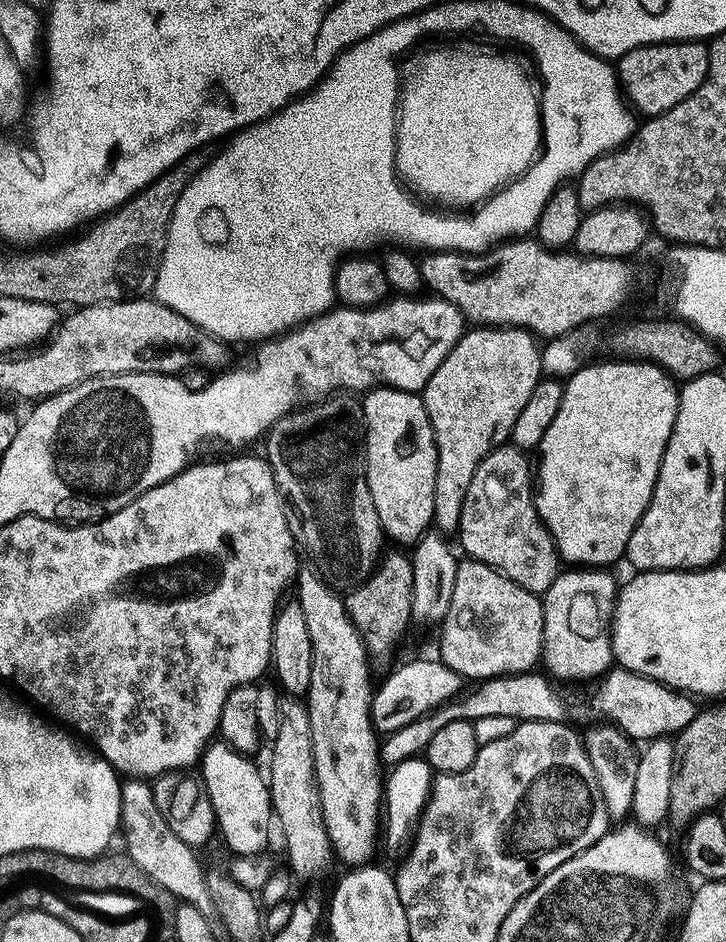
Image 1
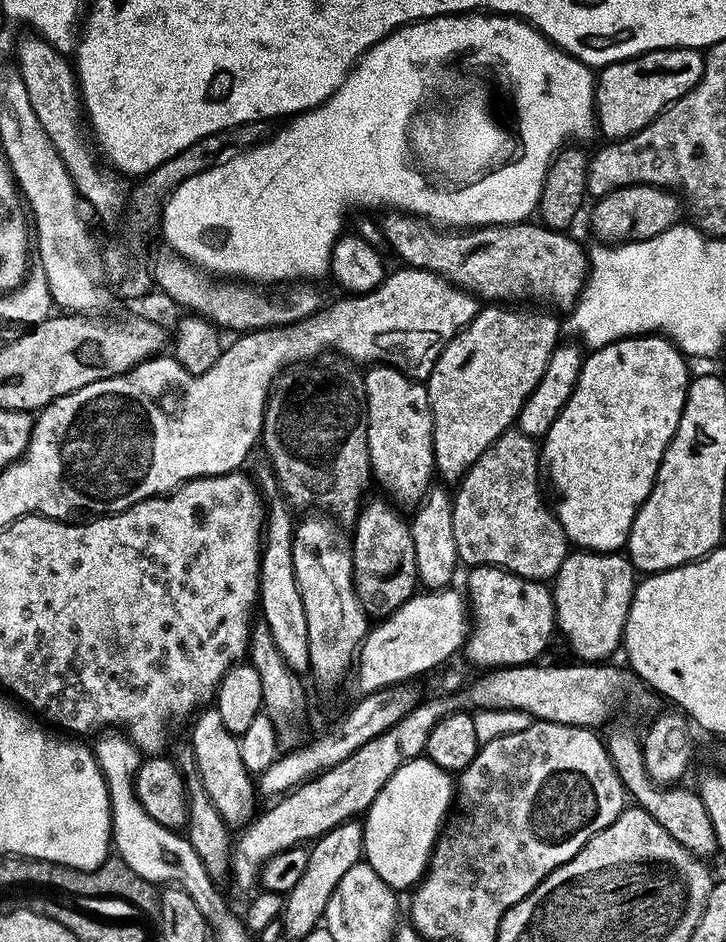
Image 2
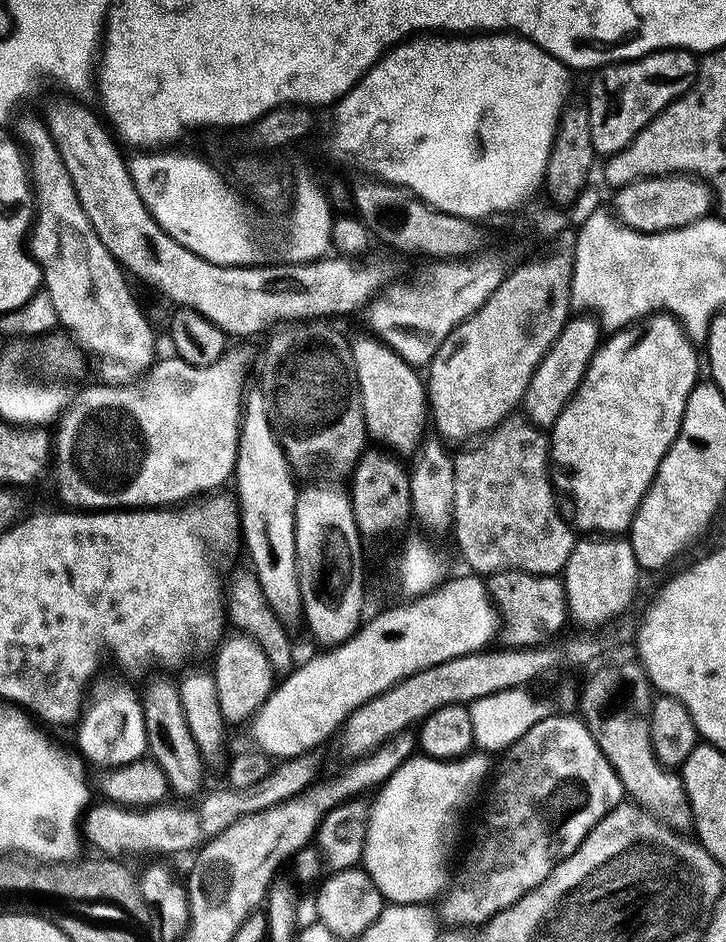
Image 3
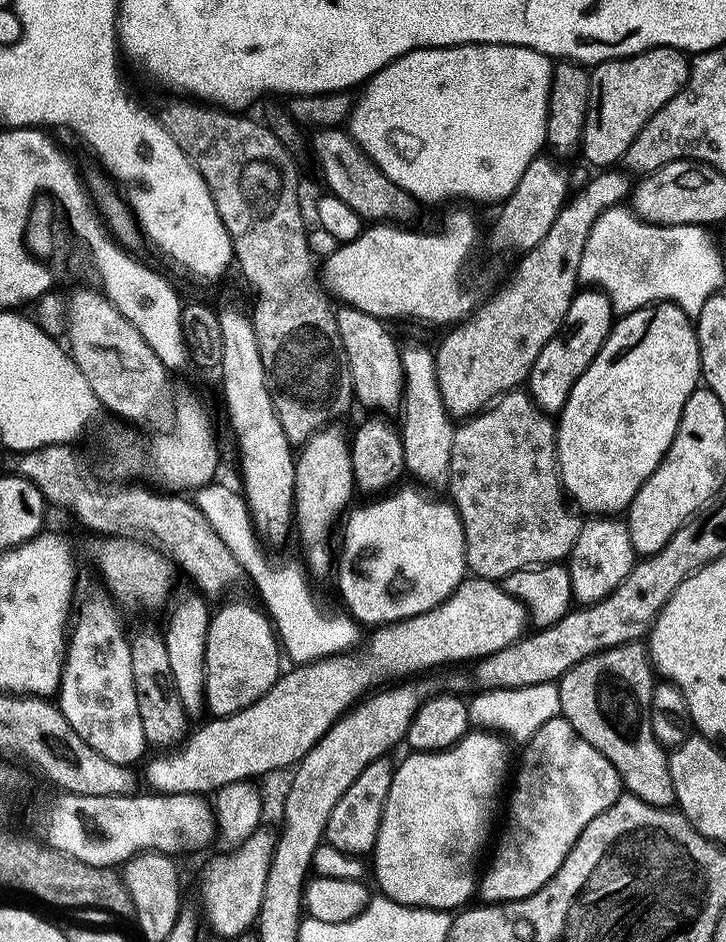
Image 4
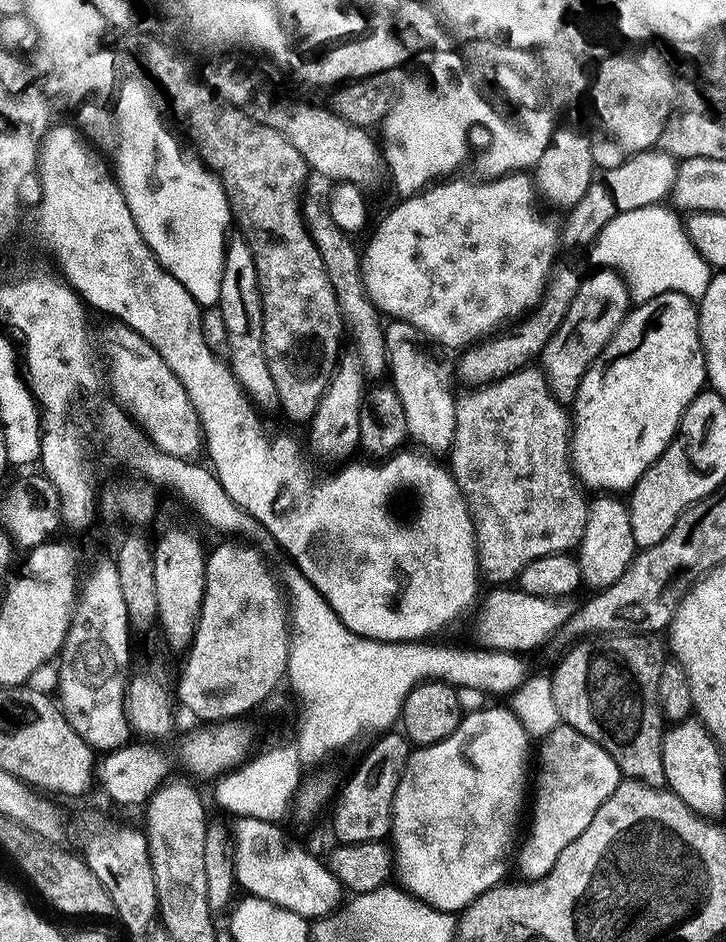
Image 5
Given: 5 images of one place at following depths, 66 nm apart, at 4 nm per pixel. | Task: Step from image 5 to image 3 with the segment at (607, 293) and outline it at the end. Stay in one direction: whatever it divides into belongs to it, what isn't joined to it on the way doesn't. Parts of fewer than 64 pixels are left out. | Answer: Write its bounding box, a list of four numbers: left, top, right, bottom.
[522,314,602,430]

